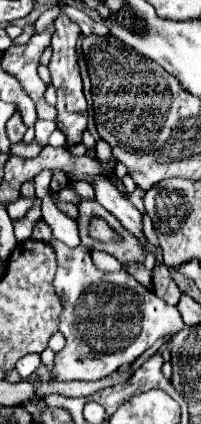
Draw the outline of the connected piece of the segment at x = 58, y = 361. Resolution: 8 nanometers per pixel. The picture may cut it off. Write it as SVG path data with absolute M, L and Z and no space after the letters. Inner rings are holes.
M52 244L58 256L58 272L54 286L64 300L60 314L60 332L66 338L66 346L56 352L52 368L40 366L34 376L42 382L66 382L66 380L98 380L108 372L114 372L122 364L134 362L142 352L154 346L160 338L172 336L184 328L184 322L176 306L166 304L154 296L148 288L140 286L126 270L106 274L92 264L90 250L84 246L68 248L64 244ZM140 298L142 298L142 322L140 322Z

